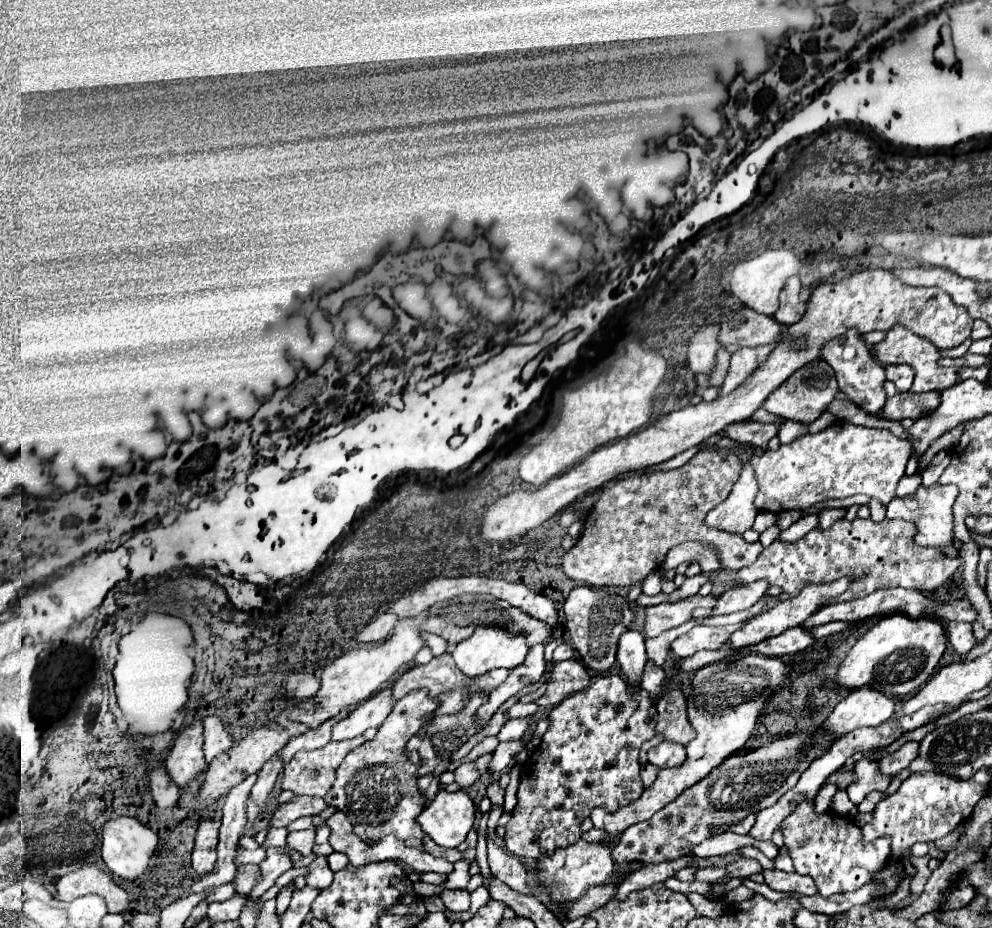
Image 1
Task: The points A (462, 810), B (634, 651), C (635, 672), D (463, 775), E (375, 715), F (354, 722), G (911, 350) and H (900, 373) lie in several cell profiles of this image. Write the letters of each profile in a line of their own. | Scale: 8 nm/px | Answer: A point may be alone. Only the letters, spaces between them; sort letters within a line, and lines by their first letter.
A
B C
D
E F
G
H

